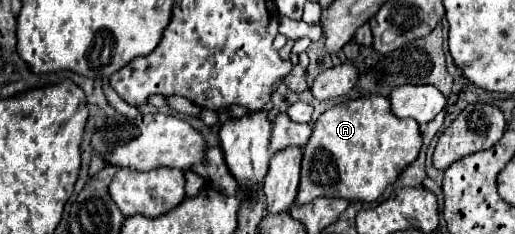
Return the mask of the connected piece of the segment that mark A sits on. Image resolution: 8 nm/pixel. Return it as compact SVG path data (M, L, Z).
M380 95L360 97L346 103L340 103L320 115L318 123L312 129L312 137L304 147L302 161L302 179L296 203L304 205L318 197L342 197L346 201L376 201L388 185L392 185L398 175L416 161L422 147L422 135L414 119L400 119L392 113L390 101Z

